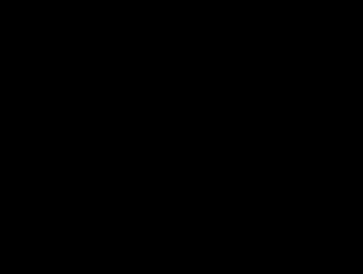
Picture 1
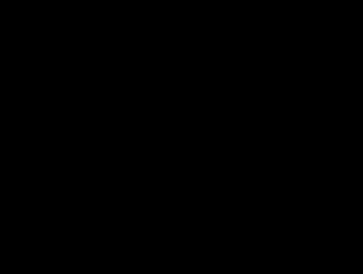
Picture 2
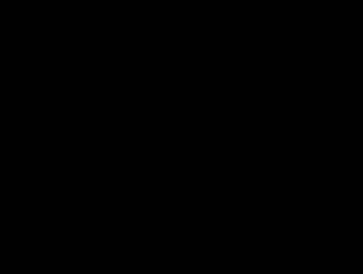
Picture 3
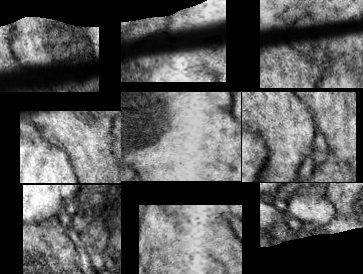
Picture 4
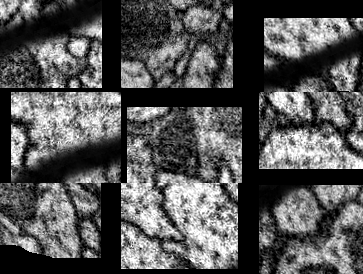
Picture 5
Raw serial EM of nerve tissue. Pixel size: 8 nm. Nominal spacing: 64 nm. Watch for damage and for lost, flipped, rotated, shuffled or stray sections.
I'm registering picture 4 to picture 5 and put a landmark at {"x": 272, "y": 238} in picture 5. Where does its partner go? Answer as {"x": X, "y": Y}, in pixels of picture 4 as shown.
{"x": 168, "y": 23}

